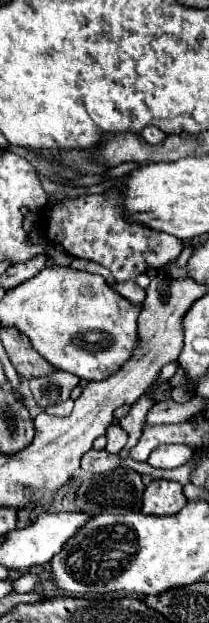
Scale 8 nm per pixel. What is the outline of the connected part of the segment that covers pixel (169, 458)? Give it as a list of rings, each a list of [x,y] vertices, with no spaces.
[[[160,445],[150,453],[148,463],[158,469],[174,469],[184,465],[192,457],[192,451],[188,445]]]

